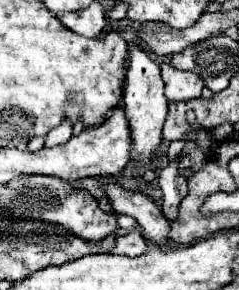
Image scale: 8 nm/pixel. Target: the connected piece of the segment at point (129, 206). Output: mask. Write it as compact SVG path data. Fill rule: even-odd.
M106 183L102 189L106 191L112 203L112 209L116 213L130 215L140 223L146 239L154 243L166 243L170 233L170 223L162 215L160 207L148 195L128 191L120 183Z

